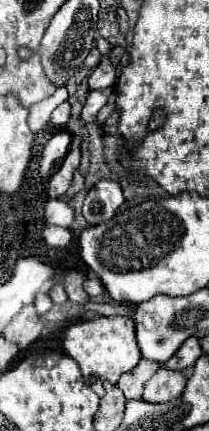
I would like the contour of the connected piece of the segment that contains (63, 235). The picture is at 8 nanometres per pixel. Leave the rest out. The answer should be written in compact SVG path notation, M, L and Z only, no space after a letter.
M45 225L45 227L43 227L43 239L45 239L47 245L51 245L51 247L65 249L65 247L69 247L69 243L73 241L73 235L71 235L69 229Z

